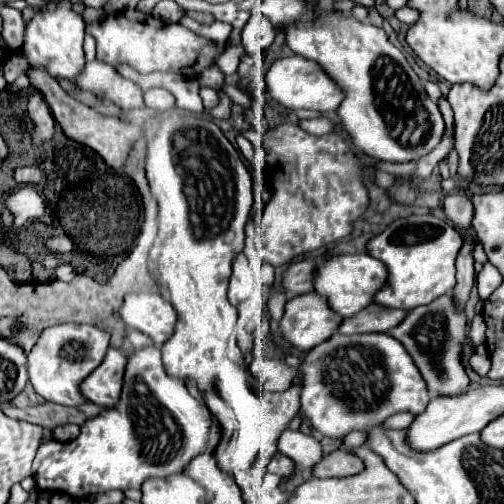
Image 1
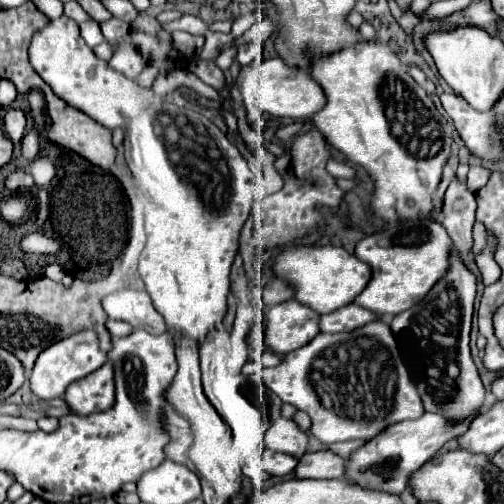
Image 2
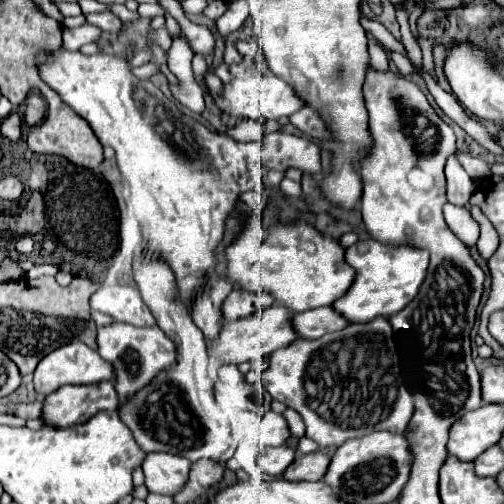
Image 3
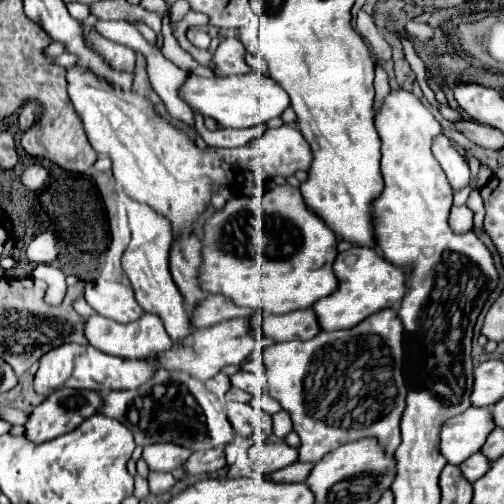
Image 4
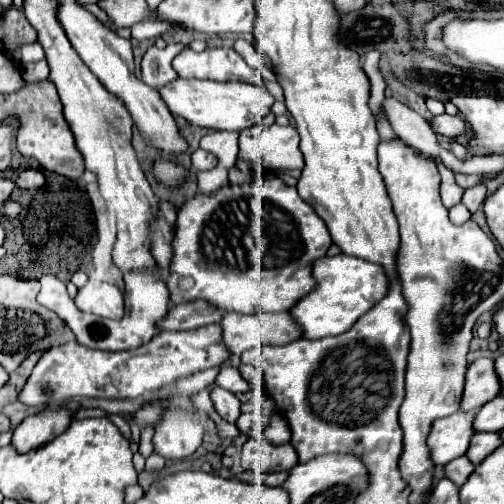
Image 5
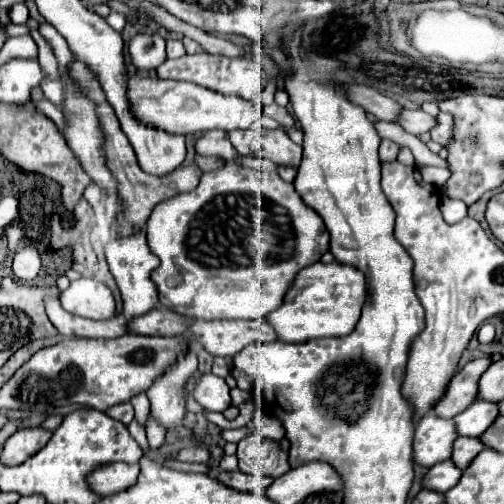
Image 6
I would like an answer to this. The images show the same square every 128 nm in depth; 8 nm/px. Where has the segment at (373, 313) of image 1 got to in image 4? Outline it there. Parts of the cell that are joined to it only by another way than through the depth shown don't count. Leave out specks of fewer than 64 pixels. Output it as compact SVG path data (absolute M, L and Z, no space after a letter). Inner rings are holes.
M296 310L296 312L288 312L288 314L280 314L280 316L252 314L248 318L248 324L256 326L266 338L270 338L274 342L310 340L320 332L312 310Z

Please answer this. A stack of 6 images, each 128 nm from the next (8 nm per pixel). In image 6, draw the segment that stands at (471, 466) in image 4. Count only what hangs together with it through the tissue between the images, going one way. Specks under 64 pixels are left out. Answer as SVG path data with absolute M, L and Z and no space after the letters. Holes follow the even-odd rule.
M446 460L446 462L440 462L440 464L434 464L426 476L422 478L422 488L426 490L432 490L432 492L448 492L452 486L456 486L456 482L460 480L462 476L462 470L454 466L454 462Z

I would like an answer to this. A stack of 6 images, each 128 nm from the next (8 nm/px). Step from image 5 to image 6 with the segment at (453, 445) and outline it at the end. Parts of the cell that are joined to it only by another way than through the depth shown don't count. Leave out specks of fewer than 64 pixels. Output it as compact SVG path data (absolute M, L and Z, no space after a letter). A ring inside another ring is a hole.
M426 414L416 422L414 432L414 452L412 460L420 466L434 466L438 462L444 462L452 454L452 442L456 440L454 422L438 418L434 414Z

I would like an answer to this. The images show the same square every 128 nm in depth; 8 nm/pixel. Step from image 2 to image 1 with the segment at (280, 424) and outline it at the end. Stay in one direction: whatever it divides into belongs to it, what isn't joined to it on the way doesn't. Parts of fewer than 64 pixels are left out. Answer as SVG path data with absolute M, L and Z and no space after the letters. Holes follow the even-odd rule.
M290 428L280 434L278 450L304 468L312 468L322 458L322 448L316 438Z

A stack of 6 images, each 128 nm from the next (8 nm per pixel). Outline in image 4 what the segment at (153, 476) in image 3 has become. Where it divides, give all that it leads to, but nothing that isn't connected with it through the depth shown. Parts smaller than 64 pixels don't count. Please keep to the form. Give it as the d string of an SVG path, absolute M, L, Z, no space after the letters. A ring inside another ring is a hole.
M150 444L144 448L144 460L150 470L172 472L174 468L182 466L192 452L188 448L180 448L180 444Z

